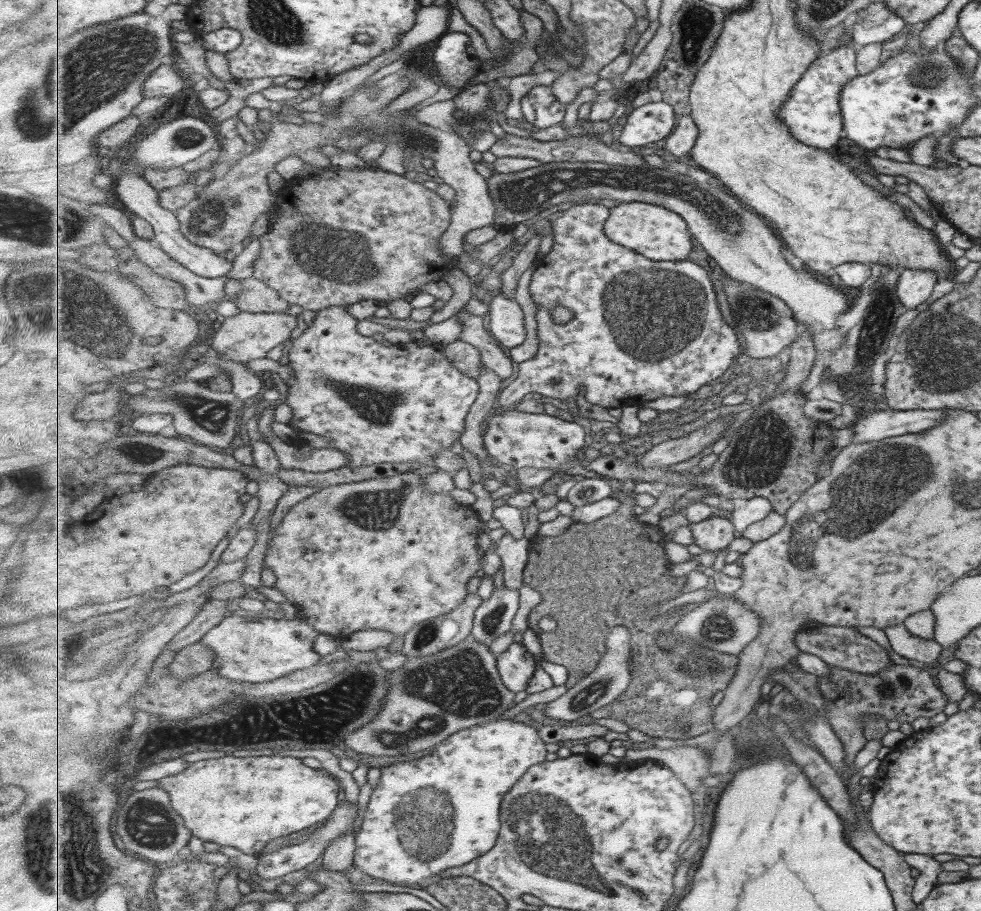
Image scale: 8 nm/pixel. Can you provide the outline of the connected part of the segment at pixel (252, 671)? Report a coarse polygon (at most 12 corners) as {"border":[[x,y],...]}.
{"border":[[232,616],[201,642],[222,676],[261,684],[319,666],[303,617]]}

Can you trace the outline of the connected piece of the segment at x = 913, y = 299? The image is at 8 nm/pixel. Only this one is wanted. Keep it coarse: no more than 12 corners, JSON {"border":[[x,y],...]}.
{"border":[[900,271],[897,295],[908,309],[932,294],[934,271]]}

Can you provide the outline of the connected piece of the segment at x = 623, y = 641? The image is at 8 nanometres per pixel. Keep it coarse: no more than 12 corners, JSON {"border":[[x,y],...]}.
{"border":[[624,628],[608,638],[594,672],[547,705],[557,720],[610,706],[634,681]]}

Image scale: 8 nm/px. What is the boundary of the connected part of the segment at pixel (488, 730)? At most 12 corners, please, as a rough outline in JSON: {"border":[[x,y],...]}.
{"border":[[496,719],[383,767],[355,864],[418,887],[499,843],[546,762]]}

